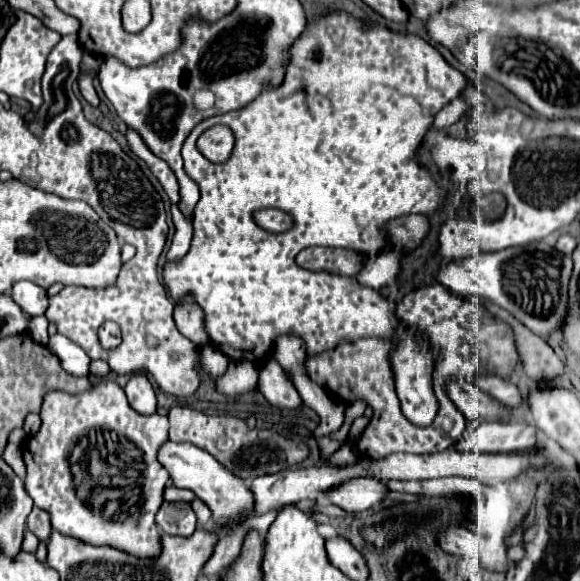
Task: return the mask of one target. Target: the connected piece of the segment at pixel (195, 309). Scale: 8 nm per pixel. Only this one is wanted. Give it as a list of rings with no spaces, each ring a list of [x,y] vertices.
[[[187,294],[179,302],[175,302],[173,320],[175,320],[175,328],[179,328],[179,332],[183,336],[187,336],[191,342],[195,342],[197,346],[211,344],[209,334],[205,332],[205,316],[203,316],[203,310],[195,302],[193,294]]]

